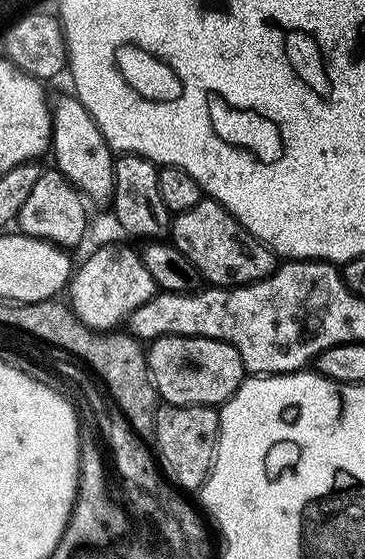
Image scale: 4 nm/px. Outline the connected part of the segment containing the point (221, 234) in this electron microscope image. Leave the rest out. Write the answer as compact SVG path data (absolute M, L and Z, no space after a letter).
M208 198L172 217L171 243L193 263L202 281L218 288L259 282L271 275L279 263L273 249L252 236L222 204Z

